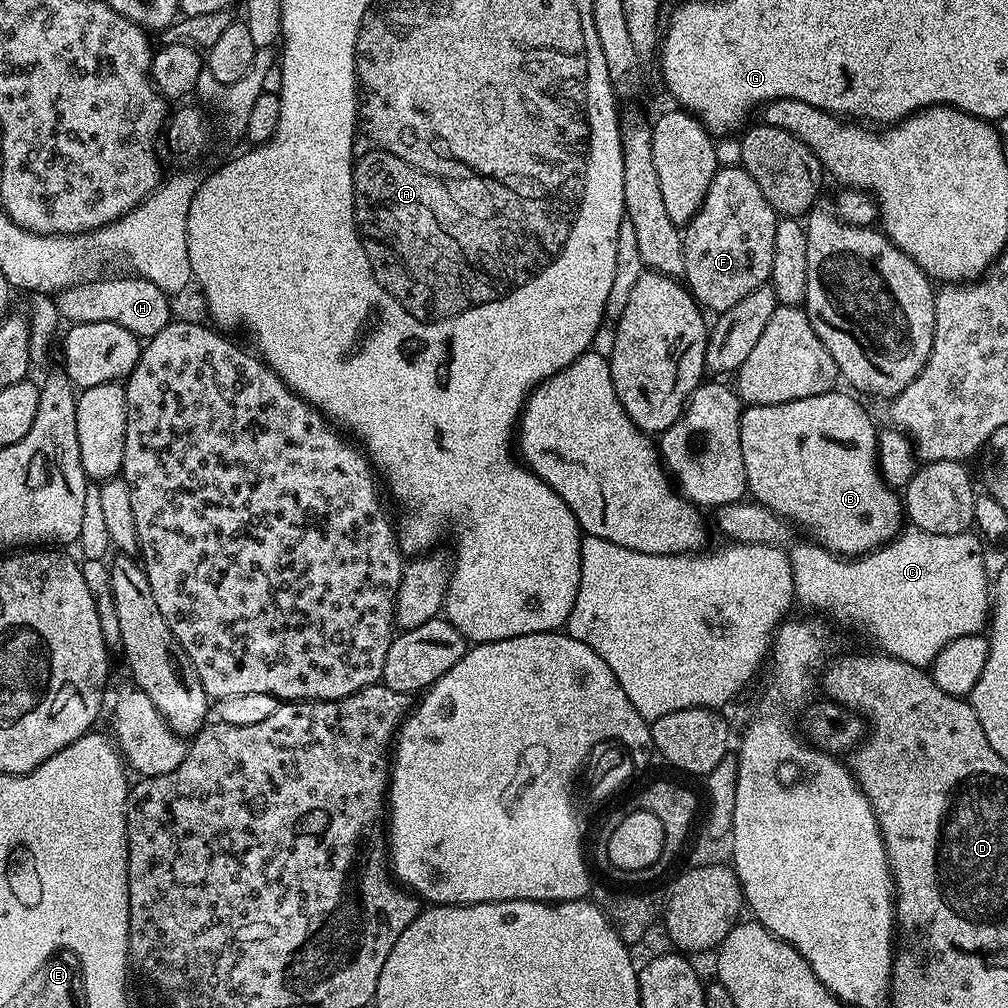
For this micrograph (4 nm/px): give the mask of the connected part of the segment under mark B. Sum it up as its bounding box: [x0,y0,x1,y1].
[740,390,906,558]

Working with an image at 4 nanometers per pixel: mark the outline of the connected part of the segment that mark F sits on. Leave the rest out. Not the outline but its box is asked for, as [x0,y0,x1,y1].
[683,166,778,314]

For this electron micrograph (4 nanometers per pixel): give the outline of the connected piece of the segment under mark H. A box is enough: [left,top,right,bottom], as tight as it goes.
[54,274,170,338]

